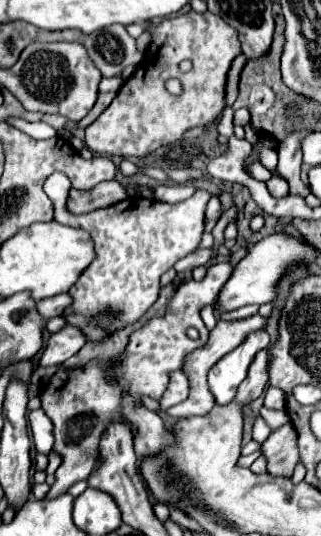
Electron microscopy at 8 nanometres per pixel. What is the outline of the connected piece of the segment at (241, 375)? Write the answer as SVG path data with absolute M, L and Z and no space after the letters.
M265 329L249 333L239 347L223 355L211 369L209 369L209 389L215 395L217 405L227 405L233 401L239 383L247 377L247 369L253 363L255 355L261 349L267 349L271 343Z

